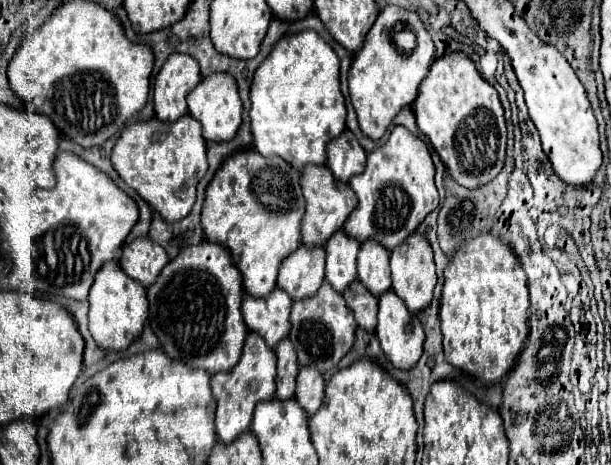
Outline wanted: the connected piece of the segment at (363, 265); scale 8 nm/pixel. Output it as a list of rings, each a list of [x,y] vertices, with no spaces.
[[[366,240],[358,252],[358,280],[374,294],[380,296],[382,292],[390,290],[390,252],[374,240]]]

